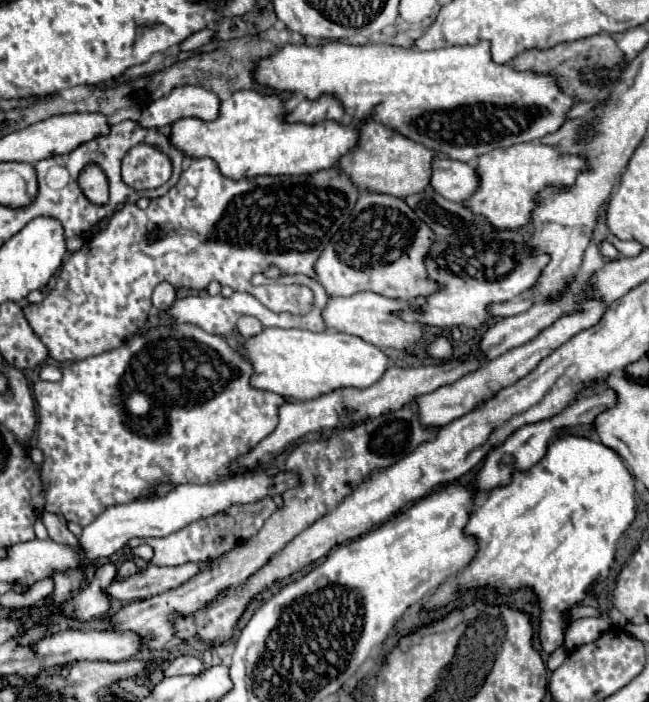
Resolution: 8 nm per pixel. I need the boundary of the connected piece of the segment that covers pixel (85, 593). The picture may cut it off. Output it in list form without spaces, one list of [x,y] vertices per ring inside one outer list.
[[[104,562],[94,570],[92,582],[76,592],[70,600],[60,606],[60,614],[76,614],[80,620],[98,620],[110,610],[110,602],[106,596],[106,586],[116,576],[116,566],[112,562]]]

